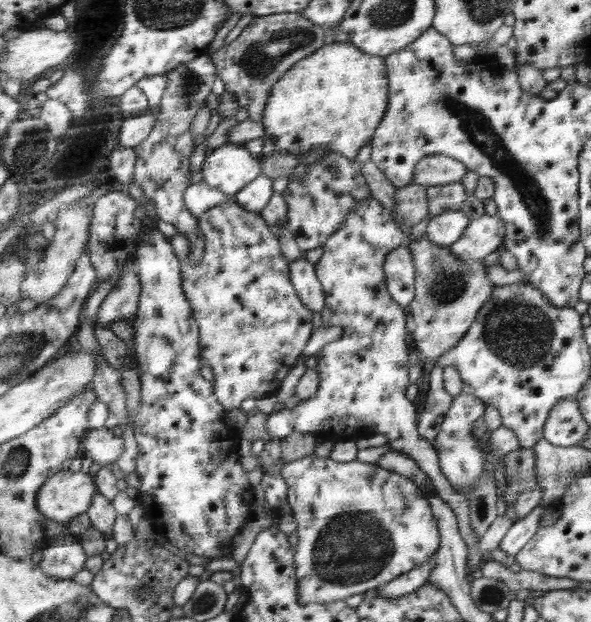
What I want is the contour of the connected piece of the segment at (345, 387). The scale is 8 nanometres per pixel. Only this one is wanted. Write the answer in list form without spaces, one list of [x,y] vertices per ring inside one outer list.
[[[374,197],[358,203],[357,207],[350,211],[341,229],[330,237],[323,249],[322,257],[314,264],[317,270],[317,278],[321,280],[325,290],[325,307],[321,311],[322,326],[340,325],[343,332],[337,341],[328,343],[314,355],[311,365],[318,370],[320,385],[316,395],[310,395],[292,409],[282,408],[279,411],[267,414],[266,431],[272,437],[283,437],[292,432],[312,433],[316,431],[328,431],[330,429],[330,415],[332,415],[332,436],[334,441],[340,441],[340,437],[346,435],[346,419],[348,419],[348,440],[366,439],[376,433],[382,433],[388,438],[387,445],[395,452],[408,455],[414,459],[414,463],[426,473],[428,479],[438,494],[438,497],[448,504],[457,517],[459,531],[468,545],[468,567],[475,574],[477,568],[482,567],[485,556],[477,549],[479,536],[470,526],[470,504],[467,494],[460,494],[450,485],[448,479],[441,471],[440,457],[433,447],[432,441],[418,435],[416,429],[416,407],[410,399],[406,399],[406,387],[408,387],[408,345],[406,345],[406,311],[404,306],[396,303],[388,290],[388,273],[385,271],[385,261],[391,251],[404,245],[404,233],[398,223],[392,219],[392,215],[381,205],[380,200]]]

